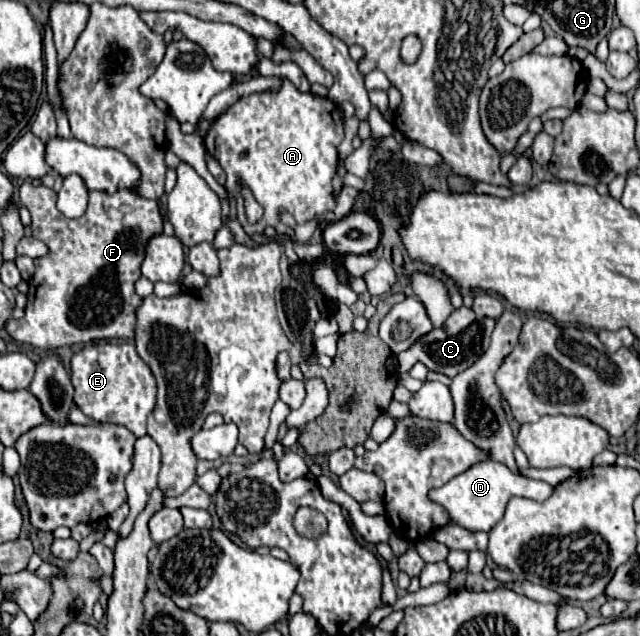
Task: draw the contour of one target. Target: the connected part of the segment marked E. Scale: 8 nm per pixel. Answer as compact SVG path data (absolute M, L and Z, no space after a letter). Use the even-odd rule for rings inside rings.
M93 343L83 347L71 359L71 381L75 387L75 405L93 421L125 425L135 437L147 433L147 415L155 407L155 379L149 367L137 355L133 343Z

